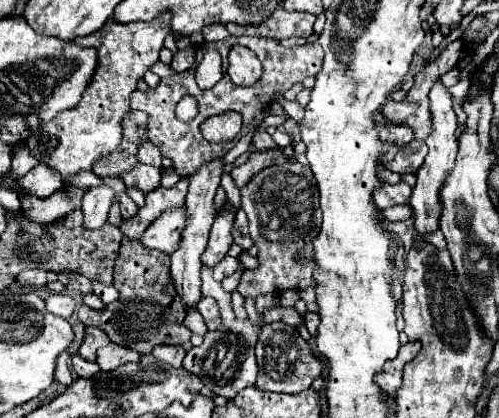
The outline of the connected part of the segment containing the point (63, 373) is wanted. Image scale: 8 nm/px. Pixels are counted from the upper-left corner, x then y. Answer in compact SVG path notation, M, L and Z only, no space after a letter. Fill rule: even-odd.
M62 352L56 361L55 380L56 382L64 385L70 385L73 382L67 362L68 354L66 352Z

